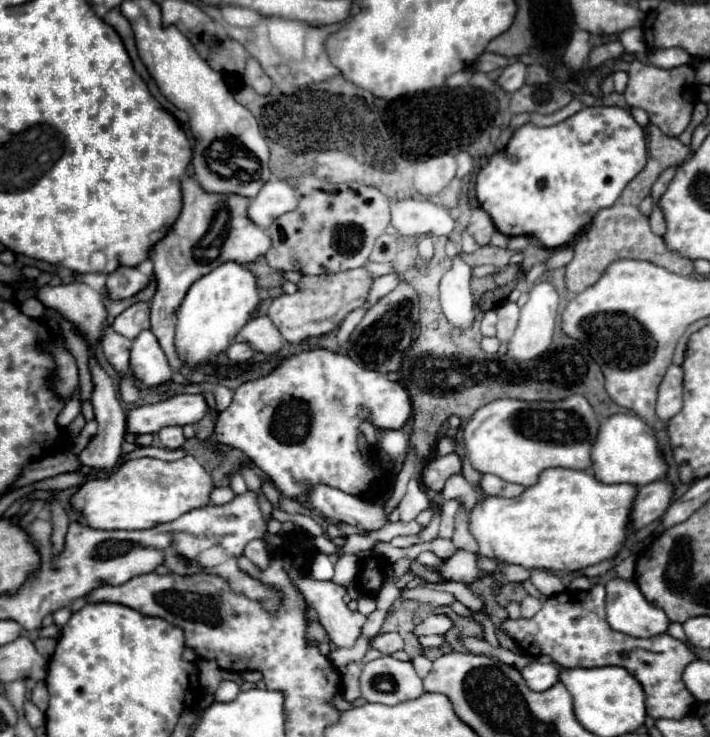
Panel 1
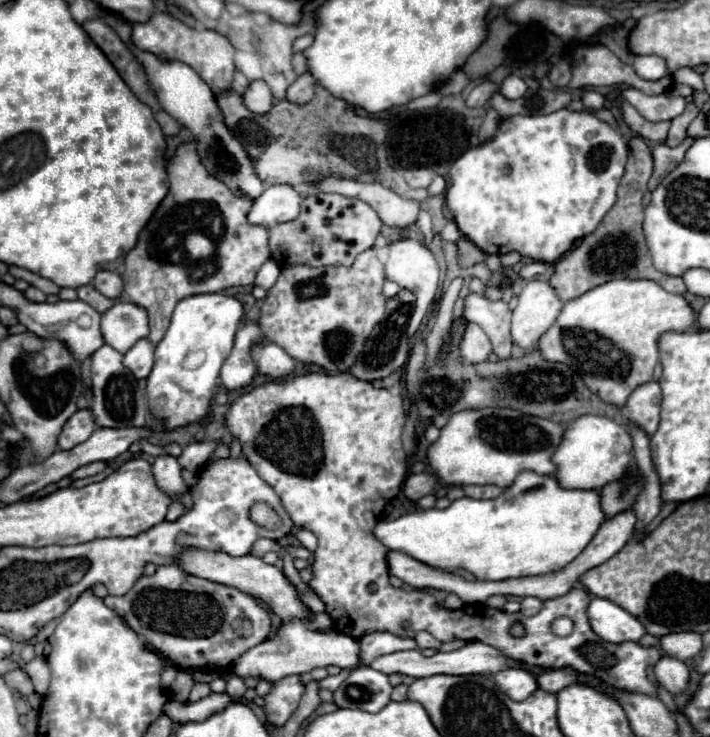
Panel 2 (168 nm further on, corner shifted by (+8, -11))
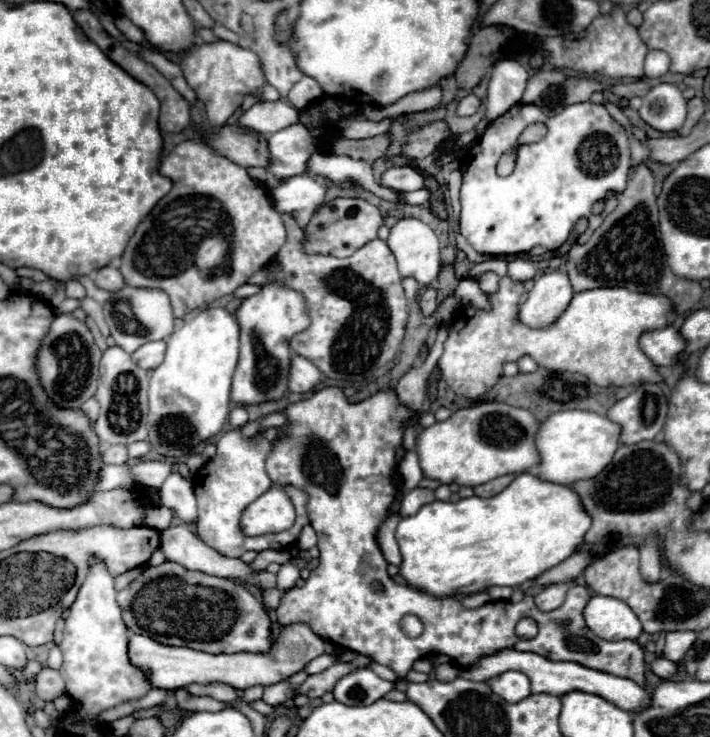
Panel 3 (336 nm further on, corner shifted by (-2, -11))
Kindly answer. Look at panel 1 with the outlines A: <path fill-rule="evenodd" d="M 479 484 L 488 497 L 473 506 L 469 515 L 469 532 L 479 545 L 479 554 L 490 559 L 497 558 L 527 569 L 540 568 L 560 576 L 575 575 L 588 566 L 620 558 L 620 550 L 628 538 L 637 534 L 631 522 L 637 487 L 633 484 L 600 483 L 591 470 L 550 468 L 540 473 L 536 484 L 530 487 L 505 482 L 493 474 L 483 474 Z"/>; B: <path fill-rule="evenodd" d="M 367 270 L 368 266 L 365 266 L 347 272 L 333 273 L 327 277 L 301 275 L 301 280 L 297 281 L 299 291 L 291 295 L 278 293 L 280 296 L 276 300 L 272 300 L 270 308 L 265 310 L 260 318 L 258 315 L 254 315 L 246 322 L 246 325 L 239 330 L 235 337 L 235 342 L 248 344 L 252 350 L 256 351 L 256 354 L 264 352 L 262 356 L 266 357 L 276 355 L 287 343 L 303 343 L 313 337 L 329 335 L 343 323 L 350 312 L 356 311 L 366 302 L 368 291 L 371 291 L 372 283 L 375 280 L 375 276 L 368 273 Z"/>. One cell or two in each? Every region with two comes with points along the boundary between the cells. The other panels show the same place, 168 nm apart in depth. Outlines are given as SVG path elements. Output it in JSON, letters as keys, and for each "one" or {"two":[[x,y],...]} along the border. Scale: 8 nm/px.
{"A":{"two":[[525,487],[517,496],[500,497],[494,495],[488,497]]},"B":{"two":[[265,312],[276,328],[286,343]]}}

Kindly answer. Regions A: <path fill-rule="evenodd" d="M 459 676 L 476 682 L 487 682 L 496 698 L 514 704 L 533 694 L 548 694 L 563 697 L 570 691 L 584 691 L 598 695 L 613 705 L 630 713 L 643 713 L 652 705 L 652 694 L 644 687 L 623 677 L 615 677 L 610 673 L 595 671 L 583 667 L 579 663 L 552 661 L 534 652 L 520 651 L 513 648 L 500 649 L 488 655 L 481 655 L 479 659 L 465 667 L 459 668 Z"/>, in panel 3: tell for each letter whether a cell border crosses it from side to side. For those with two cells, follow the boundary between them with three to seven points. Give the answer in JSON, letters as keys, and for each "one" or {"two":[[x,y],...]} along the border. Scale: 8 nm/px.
{"A":{"two":[[486,681],[506,670],[520,670],[527,676],[533,693]]}}

